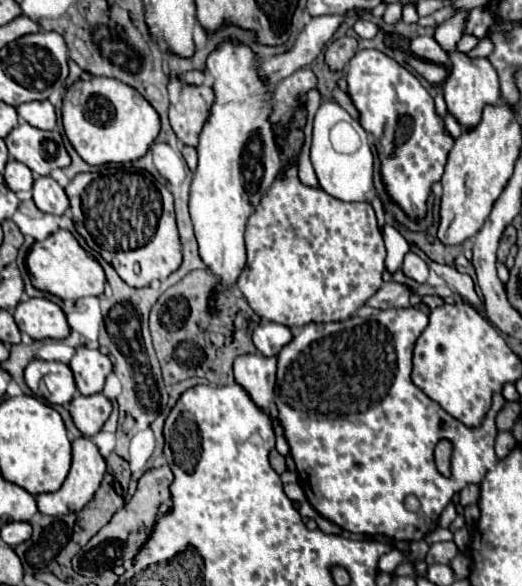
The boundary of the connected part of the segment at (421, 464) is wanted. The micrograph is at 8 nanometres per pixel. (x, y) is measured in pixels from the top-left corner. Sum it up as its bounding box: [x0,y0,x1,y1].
[277,306,505,542]

